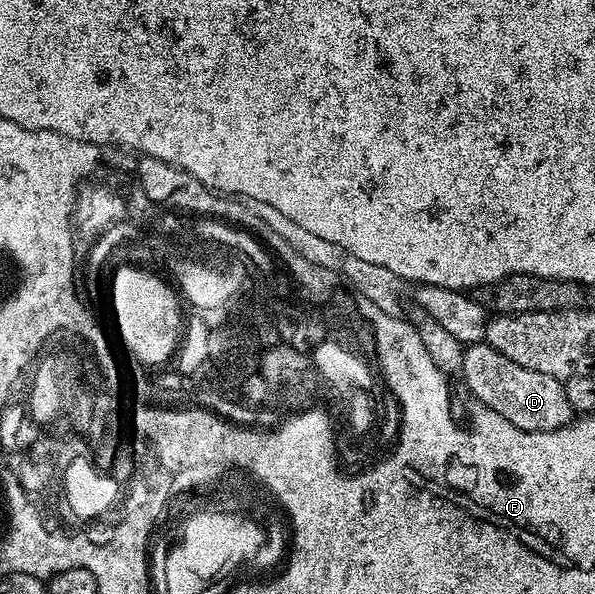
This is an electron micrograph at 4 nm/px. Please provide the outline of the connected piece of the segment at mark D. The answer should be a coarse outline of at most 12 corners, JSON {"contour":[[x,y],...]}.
{"contour":[[485,342],[460,376],[521,430],[569,426],[563,379],[520,368]]}

